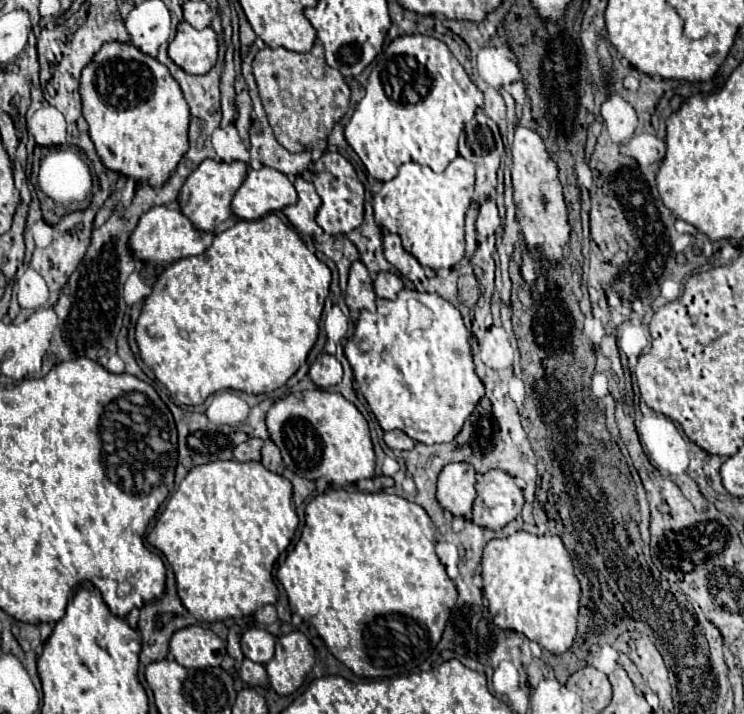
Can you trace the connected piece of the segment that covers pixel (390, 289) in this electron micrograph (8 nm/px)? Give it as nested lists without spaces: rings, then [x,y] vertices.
[[[380,272],[376,276],[376,282],[374,282],[374,290],[376,290],[376,296],[378,298],[388,298],[388,300],[396,300],[396,294],[404,288],[402,280],[398,274],[394,272]]]

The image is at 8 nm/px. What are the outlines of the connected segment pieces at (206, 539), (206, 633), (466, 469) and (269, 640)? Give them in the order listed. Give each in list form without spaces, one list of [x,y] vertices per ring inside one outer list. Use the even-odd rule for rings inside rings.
[[[216,460],[216,462],[208,462],[208,464],[202,464],[202,466],[196,466],[188,472],[188,476],[182,480],[182,484],[178,486],[178,490],[170,496],[168,500],[168,506],[164,508],[162,516],[158,516],[156,520],[156,526],[150,530],[148,534],[148,542],[158,548],[166,560],[170,562],[172,570],[174,570],[174,576],[176,576],[176,588],[178,588],[178,598],[182,600],[184,608],[200,622],[220,622],[220,620],[226,620],[226,618],[242,618],[242,616],[252,616],[256,614],[256,610],[260,610],[262,606],[266,604],[276,604],[276,598],[278,598],[278,588],[274,584],[274,578],[272,578],[272,568],[274,568],[274,562],[276,558],[280,556],[282,550],[286,550],[286,546],[290,544],[294,532],[296,532],[296,526],[298,526],[298,516],[294,512],[294,504],[292,504],[292,484],[280,476],[280,474],[274,474],[270,470],[266,470],[260,462],[238,462],[238,460],[228,460],[228,462],[222,462],[222,460]]]
[[[196,624],[174,632],[170,652],[184,668],[206,668],[220,666],[226,656],[226,644],[210,628]]]
[[[448,464],[438,476],[438,502],[452,516],[470,516],[476,498],[476,472],[470,464]]]
[[[250,628],[244,632],[240,644],[242,644],[242,652],[246,658],[250,658],[252,662],[266,664],[274,656],[276,638],[262,628]]]

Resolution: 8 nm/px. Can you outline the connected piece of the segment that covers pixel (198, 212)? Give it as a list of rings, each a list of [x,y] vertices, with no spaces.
[[[206,158],[182,186],[182,192],[178,198],[180,210],[192,220],[192,224],[198,230],[212,232],[218,224],[222,224],[226,218],[232,216],[230,202],[234,198],[234,192],[242,186],[246,172],[248,172],[248,164],[242,164],[240,160],[234,160],[234,164],[226,164],[226,162],[216,162]]]

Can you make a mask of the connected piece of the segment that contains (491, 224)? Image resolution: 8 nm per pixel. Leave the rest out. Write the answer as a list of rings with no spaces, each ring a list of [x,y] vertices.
[[[488,200],[480,206],[480,214],[476,220],[476,230],[480,236],[490,236],[500,228],[500,216],[498,216],[498,208],[496,202]]]

